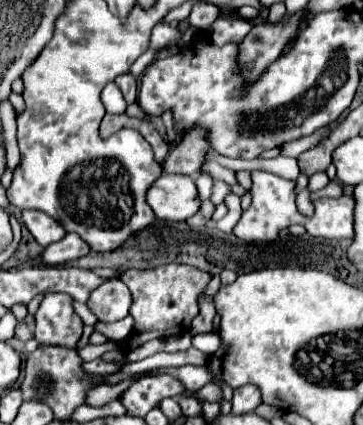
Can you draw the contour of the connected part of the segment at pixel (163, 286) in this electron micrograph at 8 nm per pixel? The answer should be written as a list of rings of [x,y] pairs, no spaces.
[[[165,263],[155,269],[127,269],[121,273],[121,279],[133,295],[129,313],[133,315],[135,341],[119,341],[123,353],[129,353],[131,349],[151,339],[167,339],[187,333],[191,329],[191,321],[199,313],[197,297],[205,289],[205,283],[209,281],[209,273],[199,271],[191,265]]]

